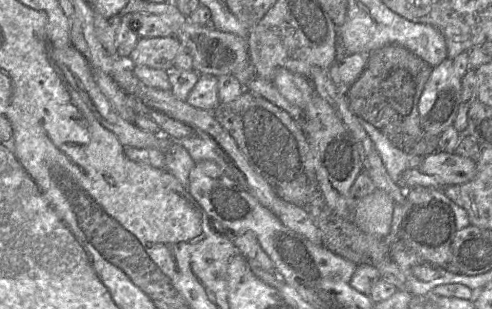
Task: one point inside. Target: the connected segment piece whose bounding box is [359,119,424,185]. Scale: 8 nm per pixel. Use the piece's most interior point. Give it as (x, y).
(395, 161)

